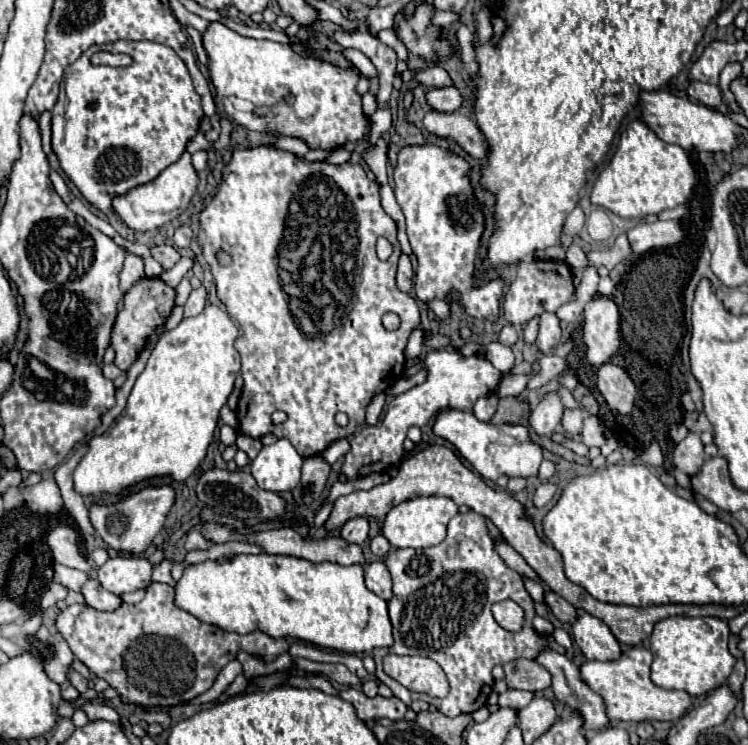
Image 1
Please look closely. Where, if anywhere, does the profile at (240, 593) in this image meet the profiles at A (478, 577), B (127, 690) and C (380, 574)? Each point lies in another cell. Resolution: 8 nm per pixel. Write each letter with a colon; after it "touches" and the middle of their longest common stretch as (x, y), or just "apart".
A: touches (392, 631)
B: touches (222, 628)
C: touches (369, 589)

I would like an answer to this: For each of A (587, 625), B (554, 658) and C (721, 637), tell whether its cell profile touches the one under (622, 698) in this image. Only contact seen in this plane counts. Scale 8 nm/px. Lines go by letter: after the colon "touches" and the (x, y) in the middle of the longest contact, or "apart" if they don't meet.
A: touches (604, 660)
B: touches (597, 694)
C: touches (660, 686)

